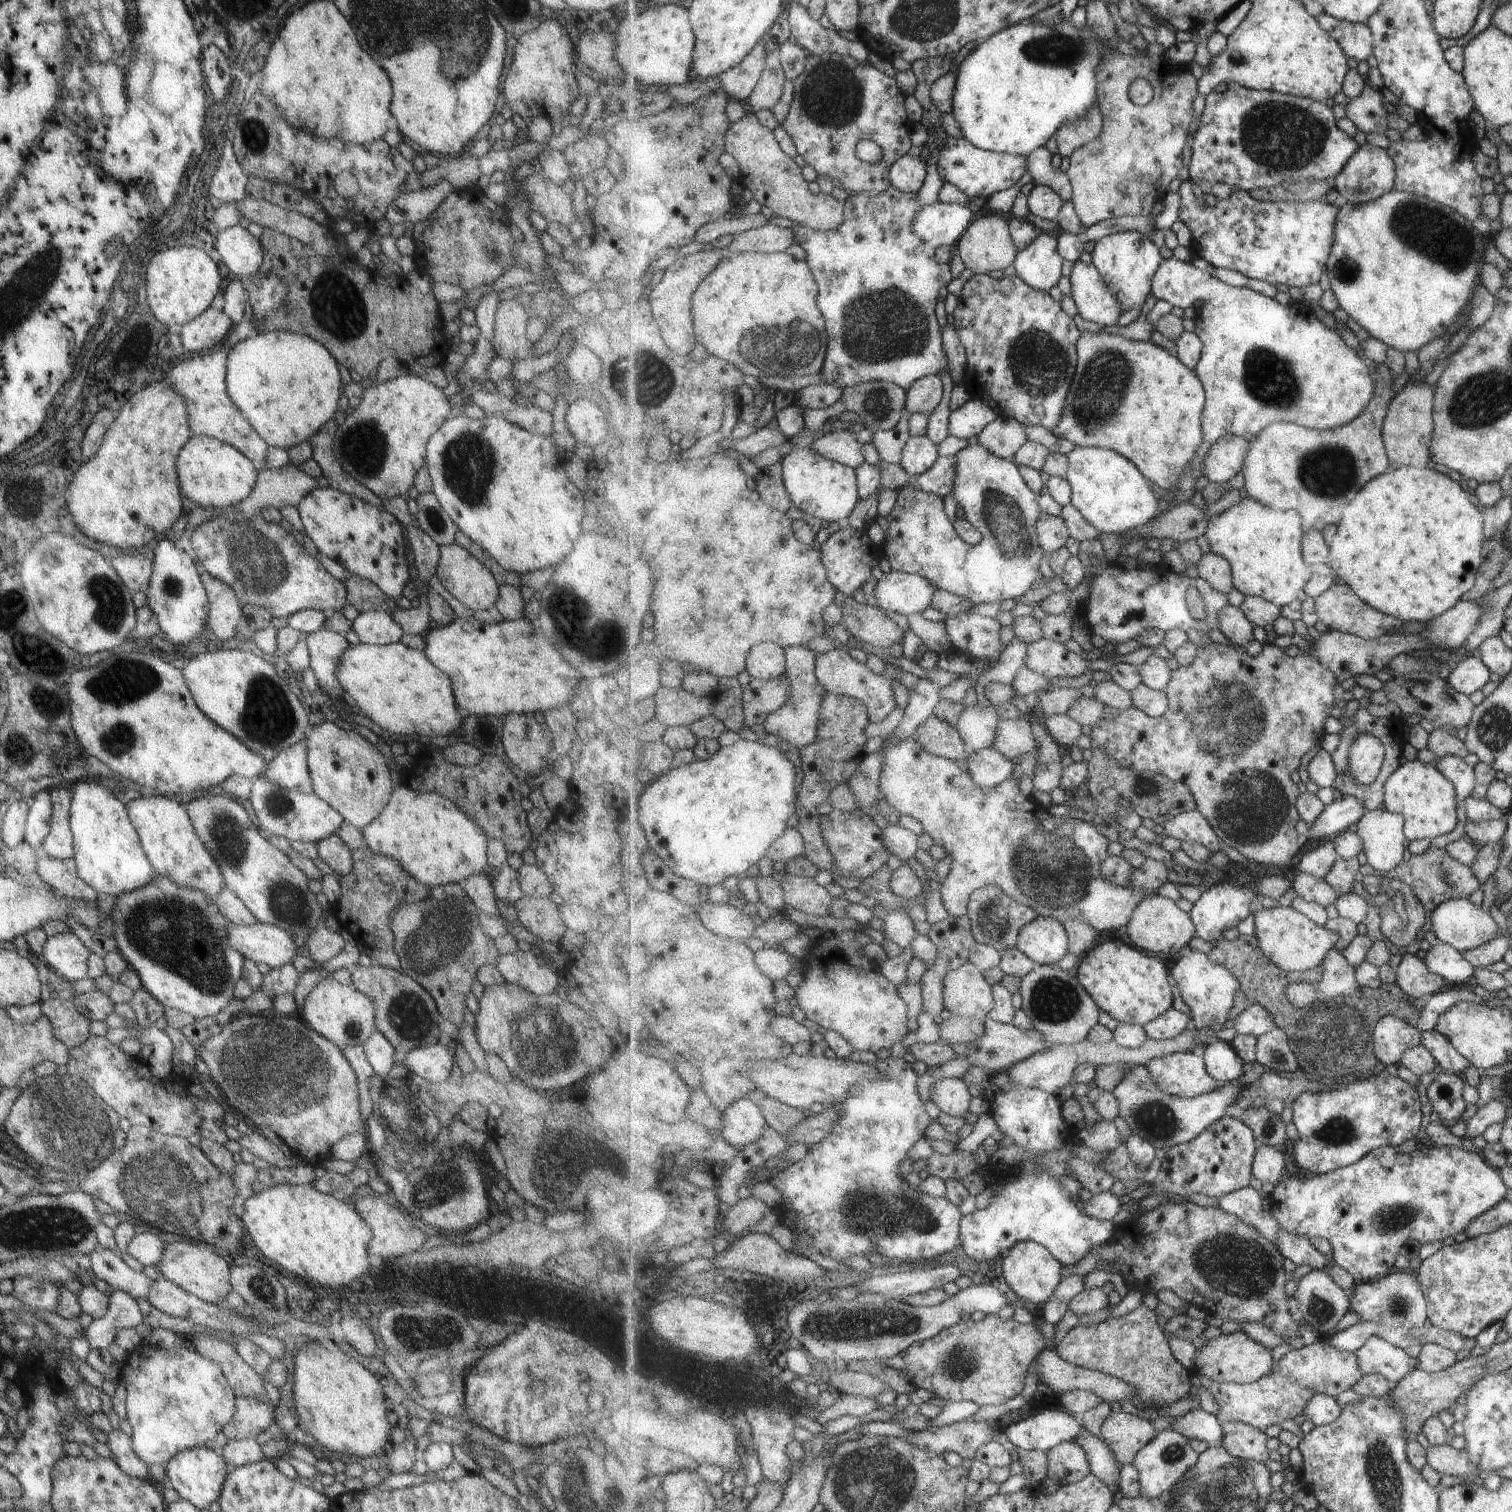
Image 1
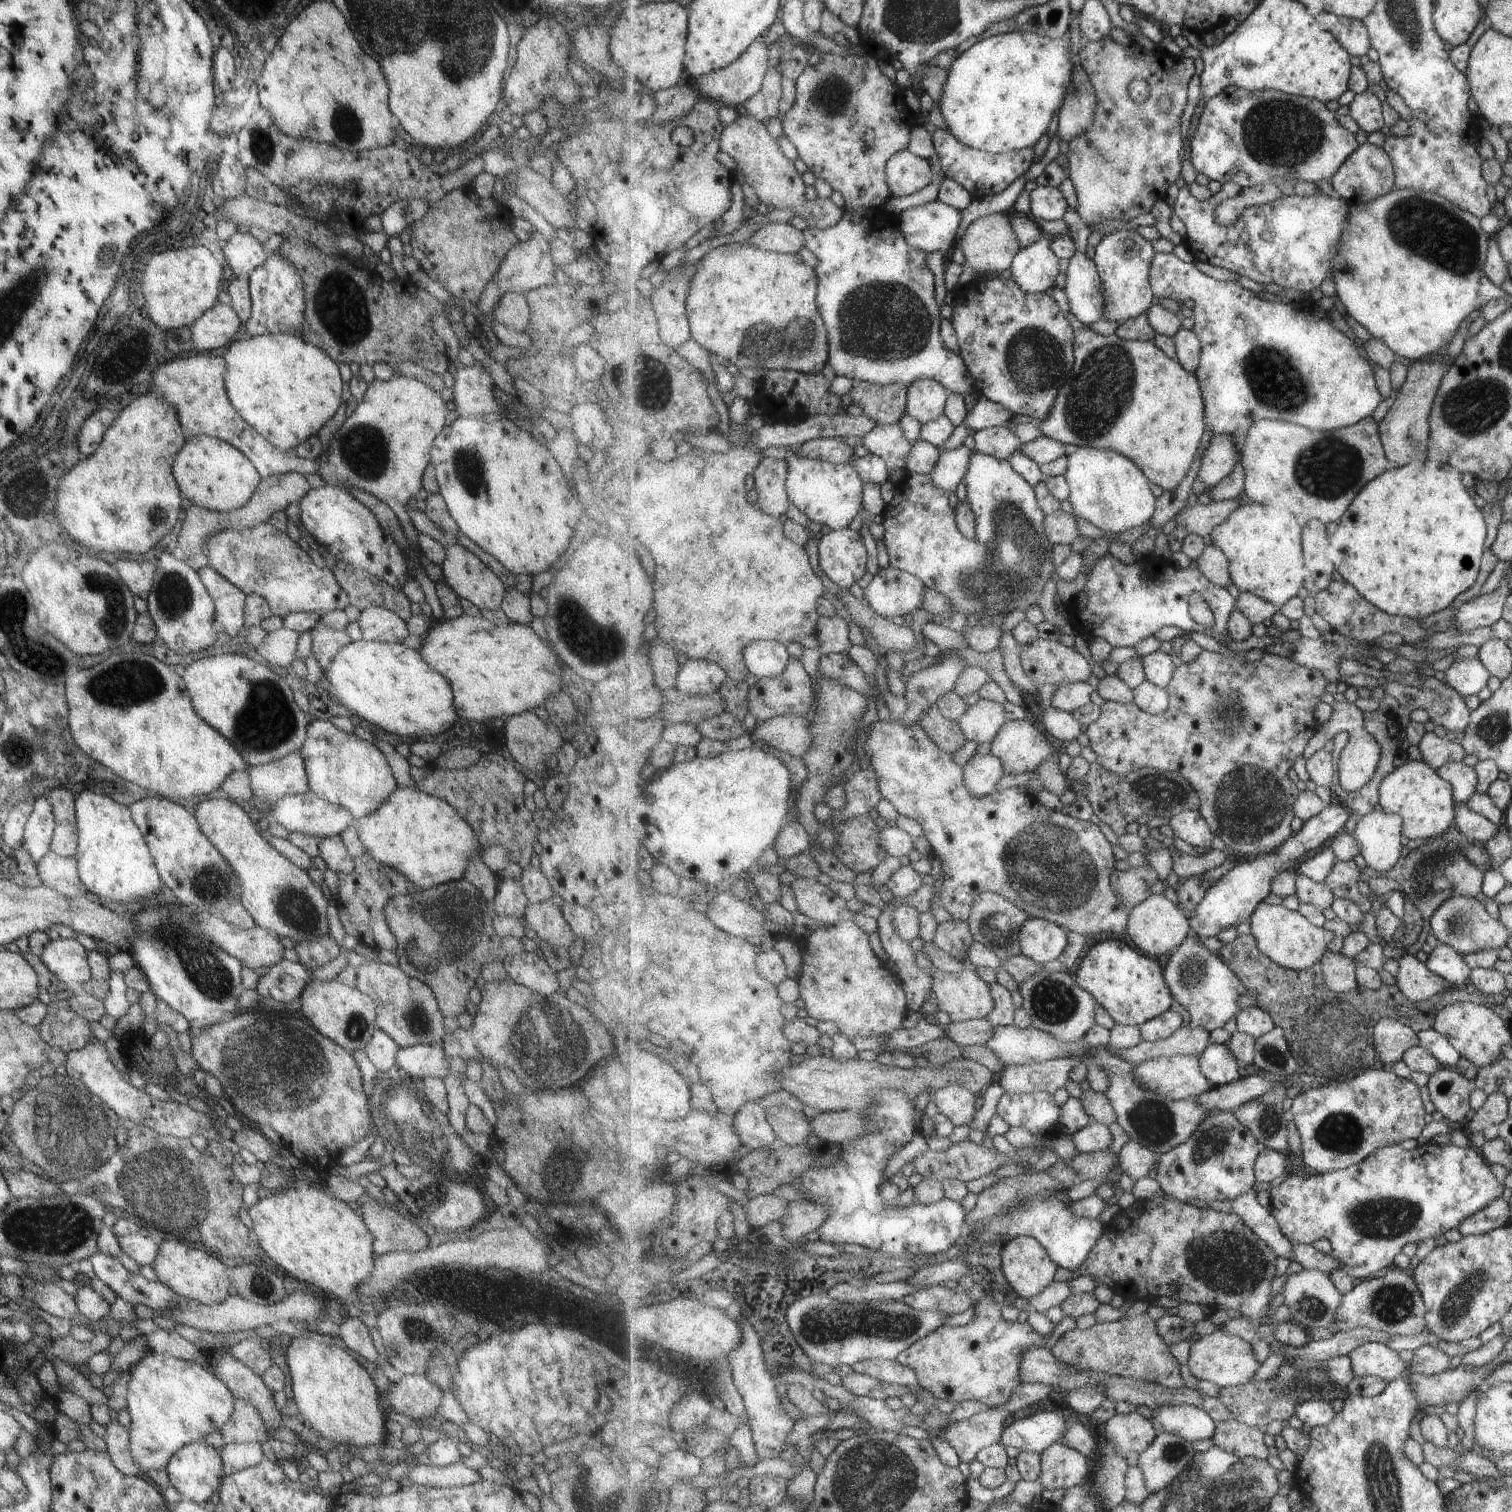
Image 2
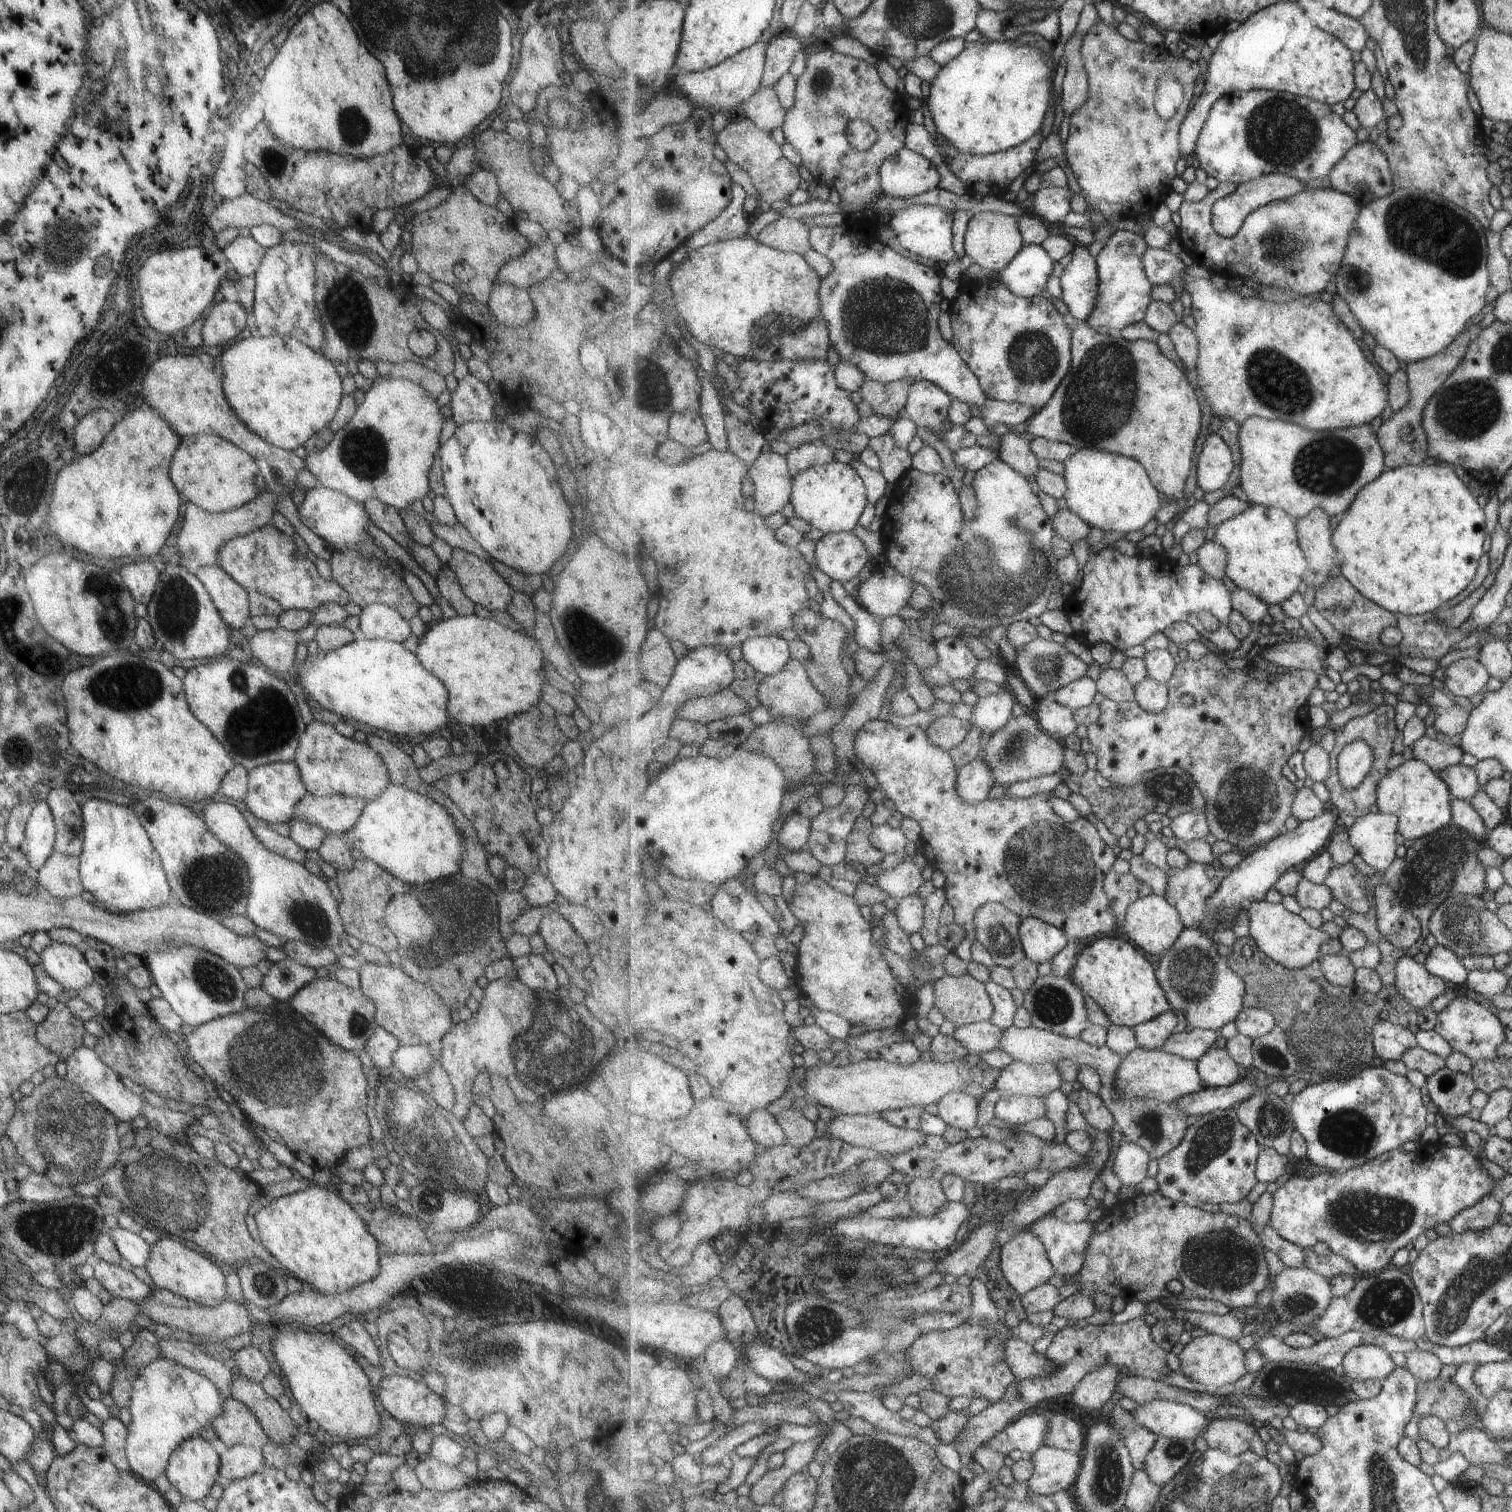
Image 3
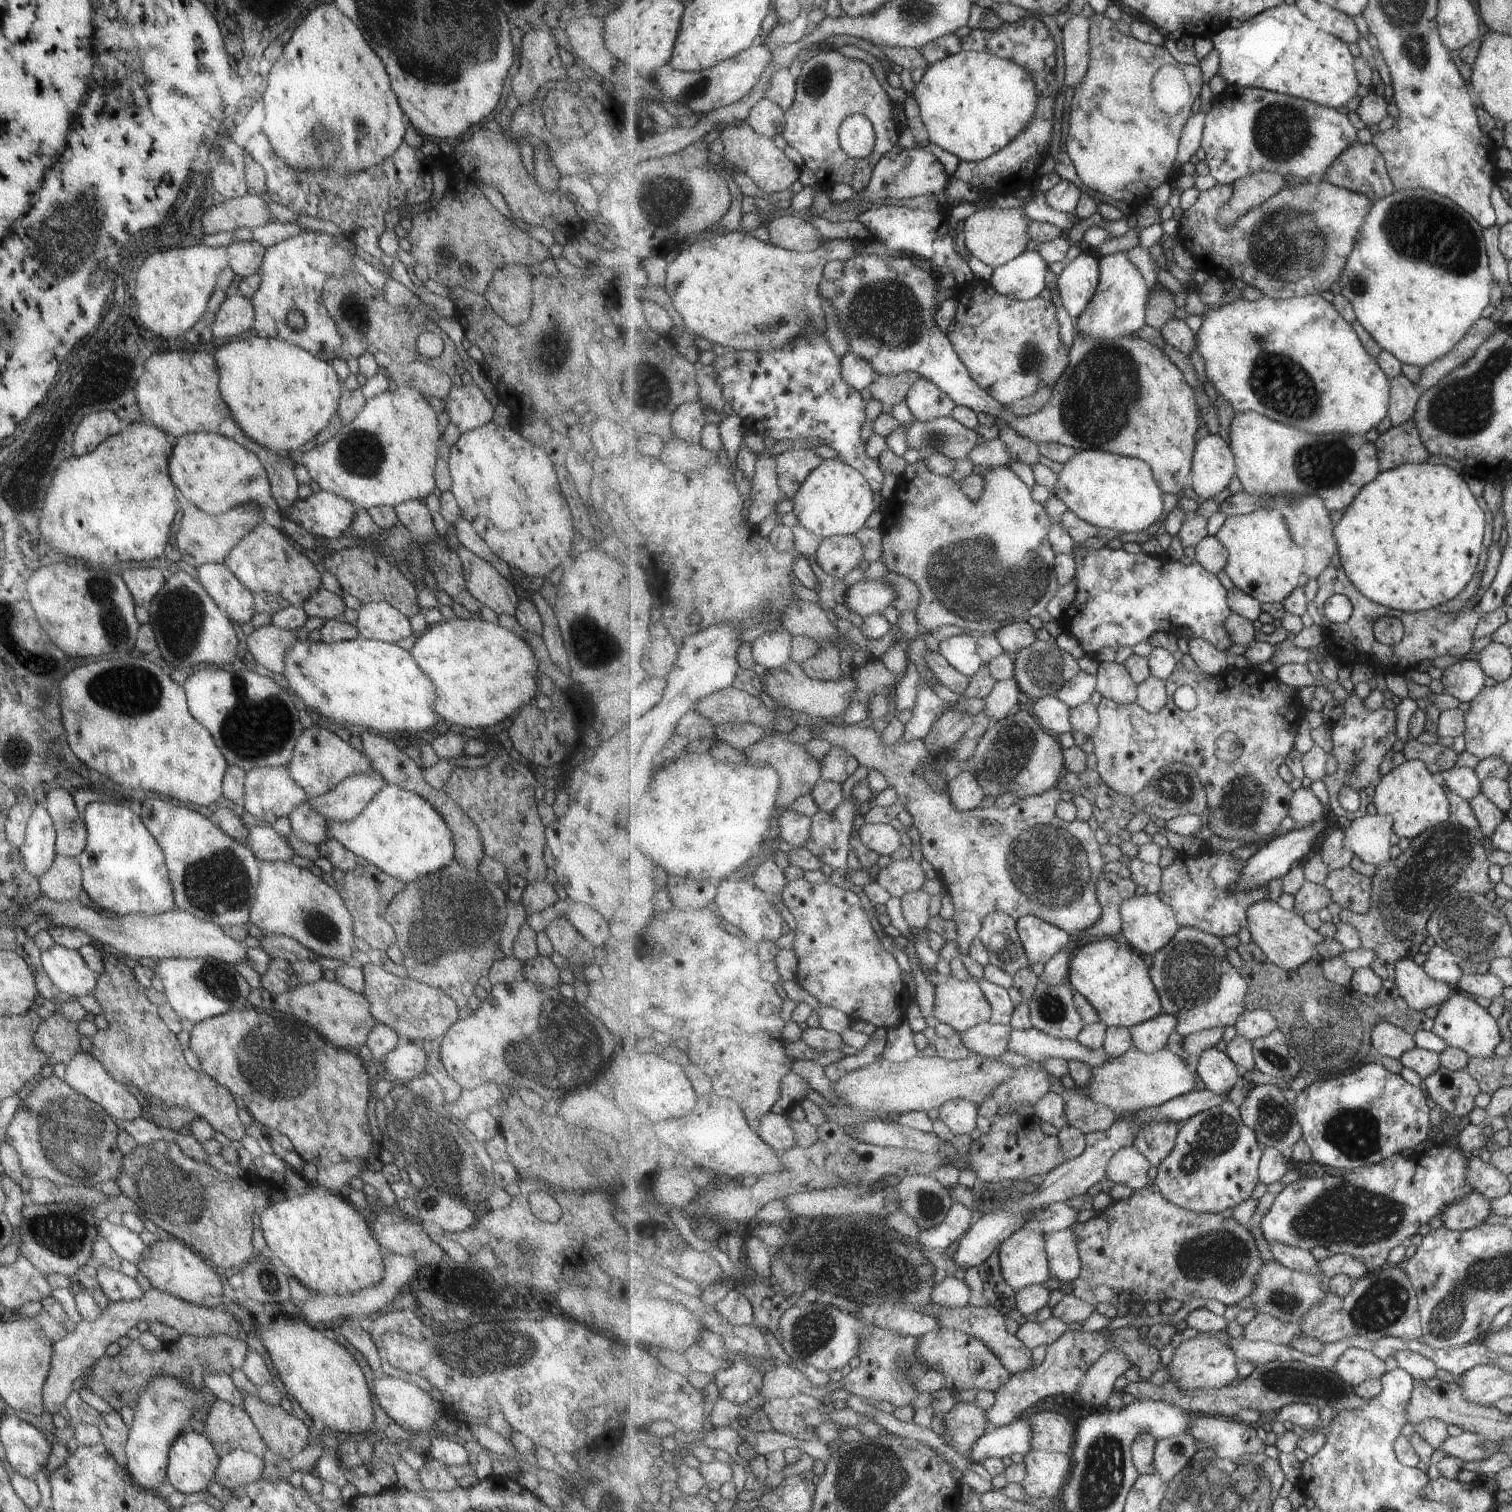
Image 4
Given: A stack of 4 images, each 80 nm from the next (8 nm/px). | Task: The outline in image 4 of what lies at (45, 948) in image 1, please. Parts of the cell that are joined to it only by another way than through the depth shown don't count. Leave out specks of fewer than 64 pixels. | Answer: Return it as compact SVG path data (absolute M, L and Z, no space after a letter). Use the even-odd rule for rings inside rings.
M53 945L40 951L45 974L59 991L77 998L91 994L96 985L96 974L83 962L77 951Z

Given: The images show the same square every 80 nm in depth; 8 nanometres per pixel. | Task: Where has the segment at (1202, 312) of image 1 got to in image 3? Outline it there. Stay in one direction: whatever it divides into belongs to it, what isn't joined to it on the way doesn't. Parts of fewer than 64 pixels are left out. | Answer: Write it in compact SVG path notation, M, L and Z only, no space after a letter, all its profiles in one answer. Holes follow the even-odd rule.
M1149 247L1147 254L1145 255L1146 261L1146 274L1149 281L1153 285L1168 285L1171 288L1175 288L1178 292L1185 290L1193 299L1192 313L1195 319L1195 326L1193 328L1196 336L1199 338L1200 356L1198 360L1198 366L1196 369L1198 375L1199 389L1203 393L1205 402L1211 408L1212 416L1219 418L1221 421L1225 418L1233 418L1237 420L1240 426L1245 424L1245 420L1249 420L1253 417L1259 417L1267 420L1287 420L1287 422L1295 422L1295 424L1301 424L1305 428L1311 428L1311 430L1344 430L1345 428L1352 428L1353 426L1362 426L1363 424L1369 424L1371 420L1375 420L1377 416L1381 417L1383 410L1387 408L1387 402L1389 402L1388 395L1388 382L1383 380L1381 372L1377 370L1377 366L1369 360L1369 356L1365 354L1365 350L1361 348L1361 340L1353 336L1351 330L1341 322L1341 318L1335 314L1332 304L1323 302L1321 298L1317 299L1315 296L1300 296L1297 300L1291 300L1286 304L1277 304L1277 302L1267 302L1258 297L1247 298L1241 296L1238 290L1235 288L1226 288L1217 290L1213 284L1211 284L1210 278L1193 278L1185 280L1185 271L1187 267L1183 264L1183 260L1179 259L1177 254L1172 254L1163 249L1153 249Z

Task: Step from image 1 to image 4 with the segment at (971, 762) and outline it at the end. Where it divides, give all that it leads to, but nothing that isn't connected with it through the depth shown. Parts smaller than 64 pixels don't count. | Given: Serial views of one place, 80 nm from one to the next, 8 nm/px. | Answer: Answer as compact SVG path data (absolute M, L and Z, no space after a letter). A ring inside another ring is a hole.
M964 768L959 776L949 783L949 796L957 810L975 810L987 797L985 788L981 788L977 776Z

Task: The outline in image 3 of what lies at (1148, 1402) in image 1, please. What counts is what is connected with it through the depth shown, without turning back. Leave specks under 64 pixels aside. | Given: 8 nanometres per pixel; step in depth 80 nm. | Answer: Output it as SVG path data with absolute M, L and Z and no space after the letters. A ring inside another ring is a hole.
M1140 1317L1125 1324L1087 1325L1083 1329L1075 1326L1061 1330L1046 1350L1047 1357L1053 1360L1057 1370L1053 1370L1049 1376L1017 1380L1015 1384L1011 1384L1003 1400L993 1403L980 1414L971 1416L967 1428L959 1436L959 1444L953 1445L959 1455L961 1466L969 1467L975 1453L987 1446L987 1442L991 1442L995 1436L999 1436L999 1432L1005 1430L1025 1410L1031 1410L1049 1398L1072 1395L1081 1380L1087 1374L1095 1372L1095 1368L1113 1364L1119 1366L1122 1373L1129 1372L1135 1377L1161 1381L1167 1370L1169 1373L1173 1372L1167 1364L1167 1353L1168 1350L1164 1350L1153 1340L1153 1328Z

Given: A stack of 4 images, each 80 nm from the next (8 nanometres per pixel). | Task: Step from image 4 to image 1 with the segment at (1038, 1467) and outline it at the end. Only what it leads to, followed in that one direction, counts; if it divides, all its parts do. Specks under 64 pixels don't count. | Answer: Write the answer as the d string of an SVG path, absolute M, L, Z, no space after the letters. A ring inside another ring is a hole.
M1066 1441L1049 1451L1049 1476L1060 1486L1074 1484L1092 1474L1087 1452L1077 1441Z

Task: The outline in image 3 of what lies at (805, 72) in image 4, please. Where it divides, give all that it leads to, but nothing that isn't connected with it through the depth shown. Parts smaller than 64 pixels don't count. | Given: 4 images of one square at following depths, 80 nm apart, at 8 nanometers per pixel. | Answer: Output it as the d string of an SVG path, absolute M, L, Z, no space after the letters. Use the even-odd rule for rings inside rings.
M830 47L808 56L807 68L798 78L795 106L786 112L782 130L786 142L801 155L803 165L814 178L813 182L838 191L843 203L843 215L846 217L857 210L867 210L866 205L874 202L881 194L885 195L881 169L886 160L905 146L905 132L910 124L908 111L901 104L900 96L885 86L875 64L846 56ZM855 120L869 122L877 132L877 142L868 152L859 152L857 148L853 148L850 138L847 137L847 128Z

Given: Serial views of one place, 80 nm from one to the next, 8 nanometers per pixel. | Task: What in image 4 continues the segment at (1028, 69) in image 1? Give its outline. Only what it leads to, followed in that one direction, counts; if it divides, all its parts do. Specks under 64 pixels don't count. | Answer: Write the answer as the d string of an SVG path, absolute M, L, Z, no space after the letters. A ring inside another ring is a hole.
M961 50L961 52L957 54L948 55L942 61L931 64L926 75L916 84L915 88L916 91L913 92L913 97L915 98L920 118L927 132L926 137L936 146L954 154L959 158L959 161L967 161L970 163L985 160L986 158L993 156L996 152L1003 150L1003 148L1005 148L1016 136L1019 136L1020 132L1023 132L1028 127L1028 124L1035 116L1038 105L1037 88L1030 72L1021 65L1015 64L1015 61L1010 61L1009 59L994 55L993 53L988 53L987 51Z

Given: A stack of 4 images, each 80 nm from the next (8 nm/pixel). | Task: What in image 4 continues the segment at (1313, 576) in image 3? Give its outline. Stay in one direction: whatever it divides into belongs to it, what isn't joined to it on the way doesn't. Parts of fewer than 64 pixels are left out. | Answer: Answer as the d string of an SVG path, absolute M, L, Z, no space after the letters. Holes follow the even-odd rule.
M1245 490L1231 494L1219 504L1219 511L1228 517L1233 515L1246 515L1261 509L1280 511L1285 517L1287 526L1295 544L1307 553L1308 578L1319 578L1320 574L1331 564L1335 552L1338 552L1338 540L1334 535L1336 527L1331 520L1331 514L1325 501L1319 495L1272 495L1271 493L1250 493Z

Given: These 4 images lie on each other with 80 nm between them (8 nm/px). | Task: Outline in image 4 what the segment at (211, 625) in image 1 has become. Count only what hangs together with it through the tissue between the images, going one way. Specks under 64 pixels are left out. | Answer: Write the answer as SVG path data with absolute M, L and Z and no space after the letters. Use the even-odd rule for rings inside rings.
M209 563L197 569L197 581L213 604L238 627L253 616L253 596L221 563Z

